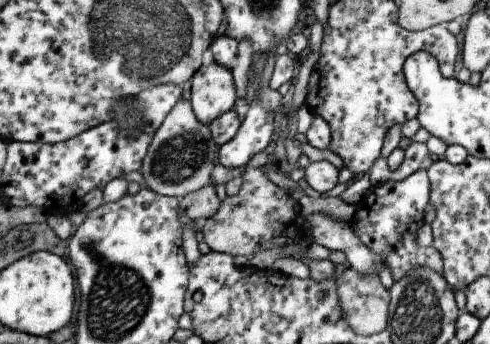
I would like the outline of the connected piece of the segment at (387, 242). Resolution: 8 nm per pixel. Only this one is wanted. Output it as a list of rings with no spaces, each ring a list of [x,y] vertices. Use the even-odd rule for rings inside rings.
[[[418,168],[403,180],[370,185],[362,193],[360,200],[352,199],[355,207],[352,231],[381,262],[389,266],[393,280],[417,267],[415,253],[418,247],[415,245],[415,234],[425,224],[423,208],[428,203],[429,191],[426,170]]]

